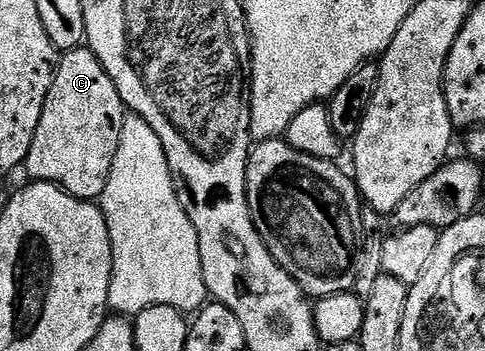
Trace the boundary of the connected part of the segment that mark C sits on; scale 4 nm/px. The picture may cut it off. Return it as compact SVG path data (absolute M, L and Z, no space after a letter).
M87 47L68 50L55 66L51 91L43 103L43 115L25 160L24 172L29 172L33 181L49 181L80 201L96 202L103 187L107 187L111 163L115 163L115 151L119 151L119 139L126 116L123 99L119 91L115 91L115 83L111 83L97 56Z

